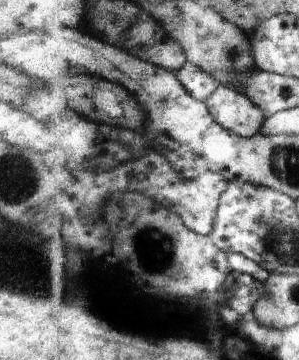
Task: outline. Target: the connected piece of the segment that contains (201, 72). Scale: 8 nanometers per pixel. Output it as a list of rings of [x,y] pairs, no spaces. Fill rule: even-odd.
[[[190,60],[176,73],[186,90],[205,103],[220,86],[219,80],[213,74]]]

